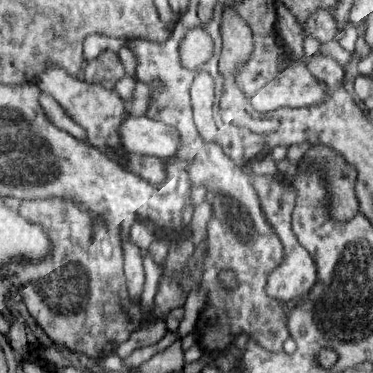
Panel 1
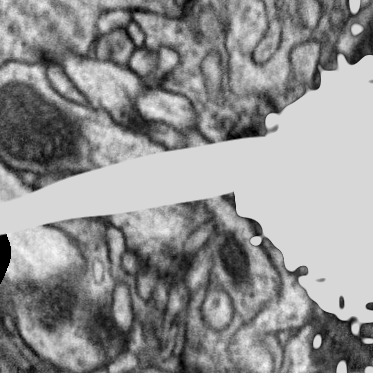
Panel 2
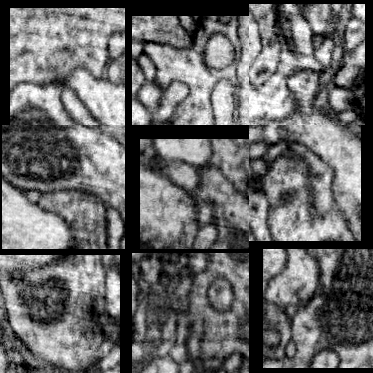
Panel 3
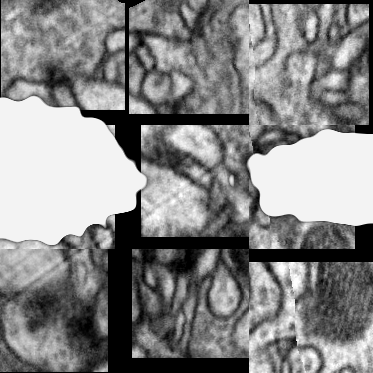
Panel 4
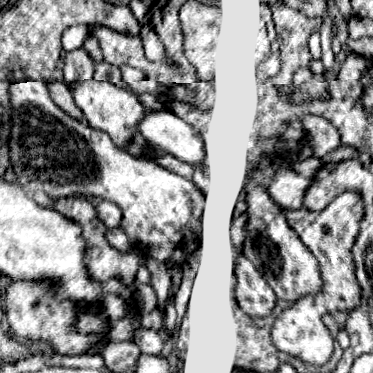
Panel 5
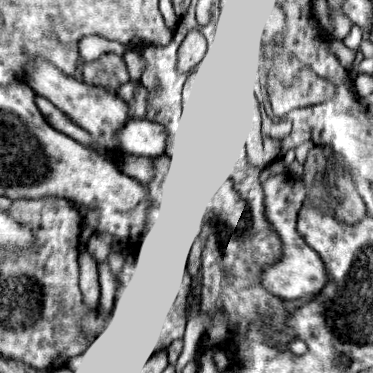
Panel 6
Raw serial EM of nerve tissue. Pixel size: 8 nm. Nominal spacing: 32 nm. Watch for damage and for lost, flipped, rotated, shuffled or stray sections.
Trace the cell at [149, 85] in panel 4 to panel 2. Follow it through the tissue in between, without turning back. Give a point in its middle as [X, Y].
[143, 62]

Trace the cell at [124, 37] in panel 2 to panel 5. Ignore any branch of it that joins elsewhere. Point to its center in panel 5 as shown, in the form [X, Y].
[79, 67]

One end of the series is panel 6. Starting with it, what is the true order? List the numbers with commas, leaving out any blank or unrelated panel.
6, 1, 3, 2, 4, 5

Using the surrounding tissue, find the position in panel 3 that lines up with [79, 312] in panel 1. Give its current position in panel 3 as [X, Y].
[60, 326]

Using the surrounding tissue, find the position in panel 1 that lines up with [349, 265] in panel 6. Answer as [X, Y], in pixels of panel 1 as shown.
[335, 263]

